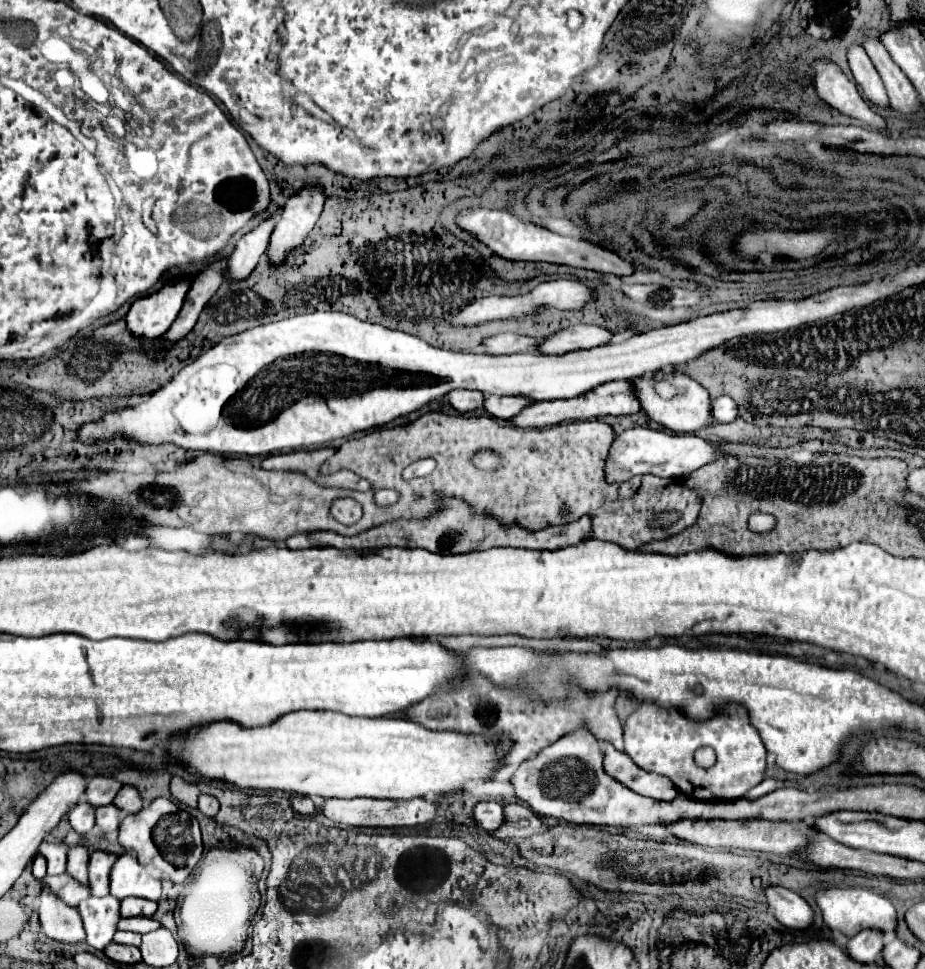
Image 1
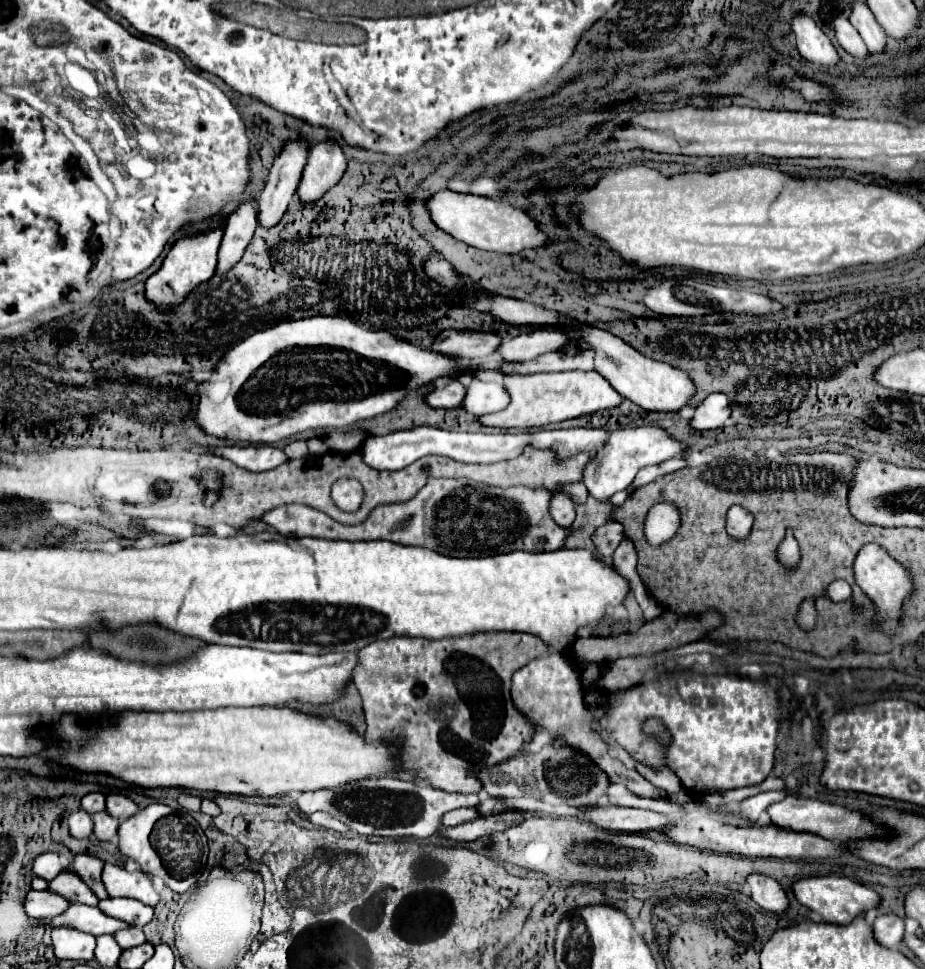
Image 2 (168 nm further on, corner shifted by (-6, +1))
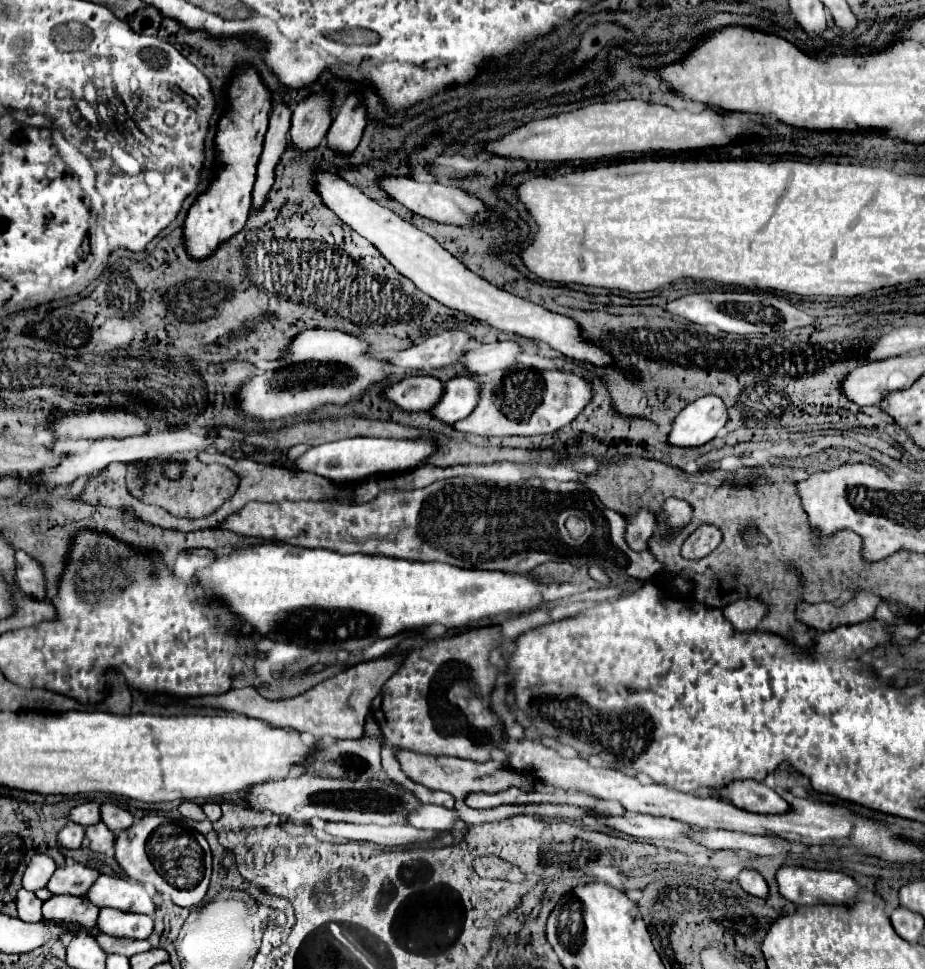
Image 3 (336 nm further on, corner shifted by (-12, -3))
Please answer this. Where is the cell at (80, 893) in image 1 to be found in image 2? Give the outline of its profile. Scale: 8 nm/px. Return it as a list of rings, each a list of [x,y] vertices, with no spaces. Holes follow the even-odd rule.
[[[30,890],[24,898],[26,914],[36,920],[48,920],[52,916],[58,916],[68,906],[70,906],[68,900],[60,900],[60,896],[52,896],[48,890],[42,890],[42,892]]]

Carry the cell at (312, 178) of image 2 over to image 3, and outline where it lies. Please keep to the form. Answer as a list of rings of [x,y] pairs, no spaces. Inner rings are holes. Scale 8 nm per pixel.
[[[348,96],[348,100],[344,102],[342,110],[338,112],[336,120],[332,122],[326,134],[328,148],[336,154],[352,154],[360,144],[364,126],[366,126],[364,108],[358,104],[356,96]]]

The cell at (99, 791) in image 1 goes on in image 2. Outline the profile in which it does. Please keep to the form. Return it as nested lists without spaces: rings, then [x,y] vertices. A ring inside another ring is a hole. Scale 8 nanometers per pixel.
[[[92,792],[92,794],[86,794],[86,796],[82,798],[80,806],[82,806],[82,810],[94,814],[94,812],[102,812],[102,810],[104,810],[104,800],[106,800],[104,794]]]

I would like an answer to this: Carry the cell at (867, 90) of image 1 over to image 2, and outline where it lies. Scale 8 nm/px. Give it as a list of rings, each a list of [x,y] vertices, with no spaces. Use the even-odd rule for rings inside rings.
[[[836,16],[834,18],[834,32],[836,32],[836,40],[838,40],[838,44],[846,50],[846,52],[850,52],[850,54],[854,54],[854,56],[858,56],[858,58],[864,58],[866,56],[866,44],[864,44],[864,40],[860,38],[860,34],[858,34],[858,30],[848,22],[848,18],[846,16]]]

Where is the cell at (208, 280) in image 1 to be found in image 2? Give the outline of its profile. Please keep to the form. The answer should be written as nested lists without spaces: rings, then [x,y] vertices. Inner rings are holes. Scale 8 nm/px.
[[[248,198],[244,202],[240,202],[236,212],[232,212],[228,218],[216,272],[226,272],[226,268],[232,268],[236,264],[236,260],[240,260],[244,248],[248,246],[248,240],[252,240],[252,236],[254,236],[256,226],[258,226],[256,200]]]

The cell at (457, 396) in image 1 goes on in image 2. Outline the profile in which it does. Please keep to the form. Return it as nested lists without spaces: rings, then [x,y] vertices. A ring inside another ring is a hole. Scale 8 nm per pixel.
[[[450,380],[444,388],[434,388],[424,396],[424,402],[432,408],[458,408],[464,398],[464,386],[458,380]]]

